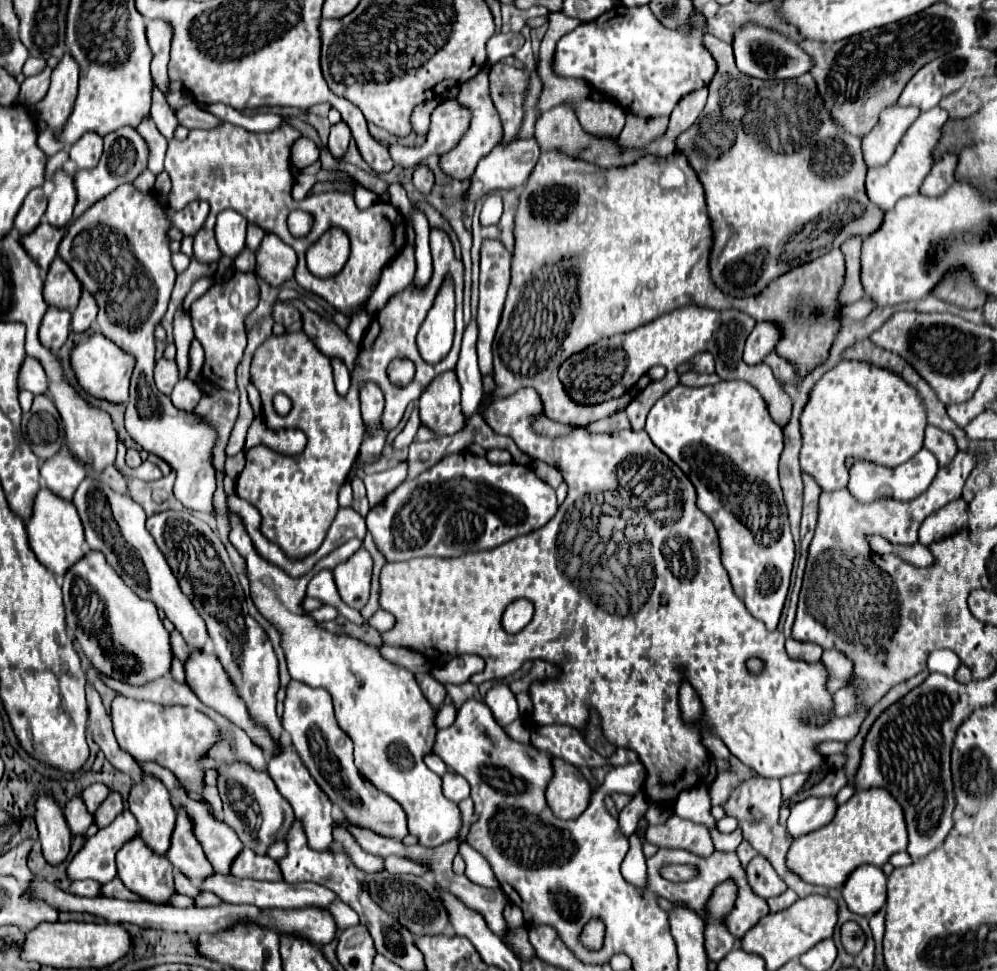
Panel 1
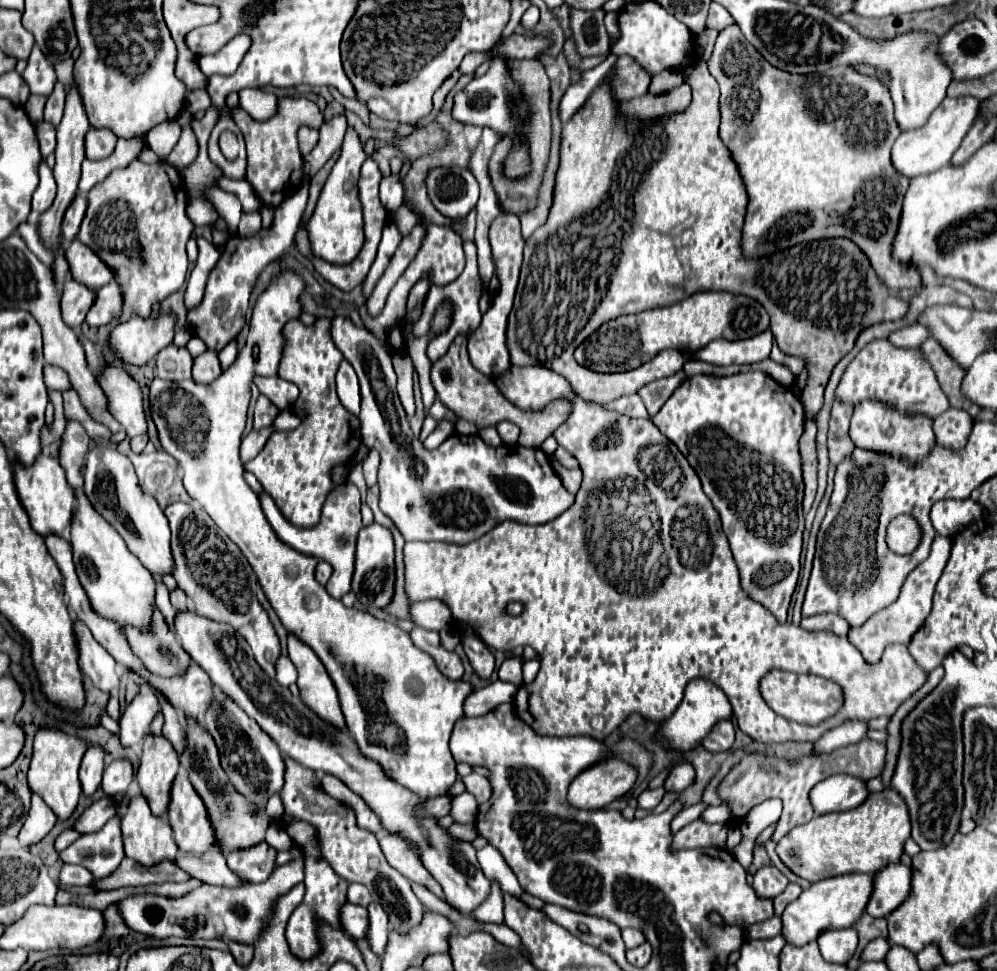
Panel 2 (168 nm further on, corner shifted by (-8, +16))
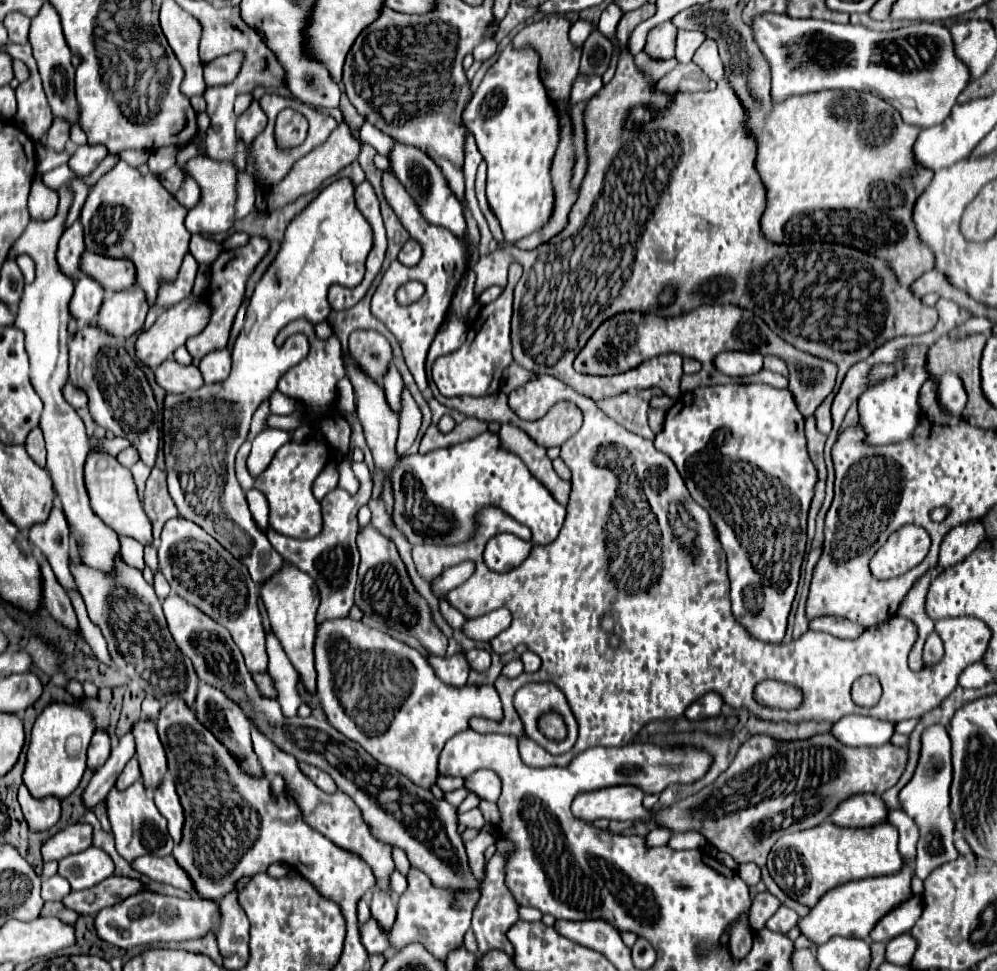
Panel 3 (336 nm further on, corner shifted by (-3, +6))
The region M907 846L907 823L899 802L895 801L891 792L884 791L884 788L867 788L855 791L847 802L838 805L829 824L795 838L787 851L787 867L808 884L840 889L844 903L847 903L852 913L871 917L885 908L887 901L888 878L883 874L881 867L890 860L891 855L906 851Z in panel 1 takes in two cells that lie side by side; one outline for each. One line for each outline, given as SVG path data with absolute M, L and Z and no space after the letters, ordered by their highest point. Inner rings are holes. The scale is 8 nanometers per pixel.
M867 788L855 791L847 802L838 805L835 816L829 824L795 838L787 851L787 867L808 884L840 889L843 883L846 883L847 876L851 875L858 866L872 864L882 867L890 860L891 855L906 851L907 846L907 823L899 802L895 801L891 792L884 791L884 788Z
M872 864L858 866L840 888L844 903L852 913L871 917L885 908L888 878L881 867Z

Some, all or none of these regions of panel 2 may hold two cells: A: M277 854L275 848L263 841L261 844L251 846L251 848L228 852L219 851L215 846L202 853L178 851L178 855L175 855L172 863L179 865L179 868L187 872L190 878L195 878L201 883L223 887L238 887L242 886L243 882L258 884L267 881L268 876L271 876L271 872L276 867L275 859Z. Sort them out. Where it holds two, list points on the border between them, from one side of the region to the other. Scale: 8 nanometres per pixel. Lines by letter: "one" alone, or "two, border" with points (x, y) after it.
A: two, border (226, 852), (226, 865), (243, 881)

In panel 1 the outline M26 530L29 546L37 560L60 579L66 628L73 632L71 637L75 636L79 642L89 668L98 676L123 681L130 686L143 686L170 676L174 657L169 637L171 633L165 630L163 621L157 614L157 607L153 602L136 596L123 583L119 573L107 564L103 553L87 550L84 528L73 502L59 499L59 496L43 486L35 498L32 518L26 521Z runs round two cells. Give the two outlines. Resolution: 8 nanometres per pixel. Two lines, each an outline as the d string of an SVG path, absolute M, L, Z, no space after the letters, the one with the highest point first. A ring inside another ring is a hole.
M43 486L35 498L32 518L26 521L26 530L31 551L58 579L68 572L71 565L84 557L87 551L84 528L73 502L59 499L47 487Z
M87 550L84 557L60 578L66 628L79 642L89 668L101 677L143 686L171 675L173 650L171 633L165 630L157 607L136 596L119 573L105 561L103 553Z

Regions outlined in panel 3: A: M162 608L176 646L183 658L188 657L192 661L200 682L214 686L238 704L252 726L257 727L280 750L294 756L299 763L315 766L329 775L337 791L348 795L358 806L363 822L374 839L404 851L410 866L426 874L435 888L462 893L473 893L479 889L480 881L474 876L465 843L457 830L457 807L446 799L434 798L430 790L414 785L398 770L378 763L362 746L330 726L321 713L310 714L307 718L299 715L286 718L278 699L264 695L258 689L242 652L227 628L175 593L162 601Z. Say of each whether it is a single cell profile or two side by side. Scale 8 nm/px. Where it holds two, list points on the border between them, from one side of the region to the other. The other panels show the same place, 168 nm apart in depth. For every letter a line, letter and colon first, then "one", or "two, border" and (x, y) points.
A: one

